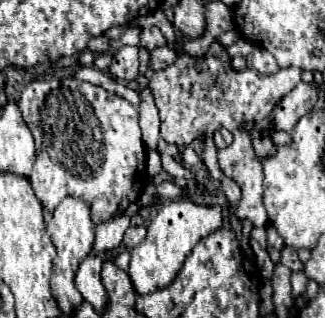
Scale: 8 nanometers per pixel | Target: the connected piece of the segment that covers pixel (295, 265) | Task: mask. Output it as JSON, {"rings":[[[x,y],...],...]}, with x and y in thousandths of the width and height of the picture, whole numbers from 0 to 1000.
{"rings":[[[877,774],[877,780],[865,786],[865,830],[883,836],[883,843],[895,843],[902,855],[932,849],[932,830],[926,830],[926,818],[920,818],[920,805],[914,805],[914,786],[895,780],[895,774]]]}

